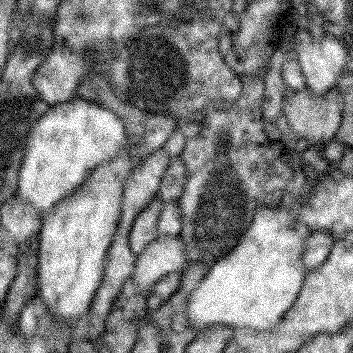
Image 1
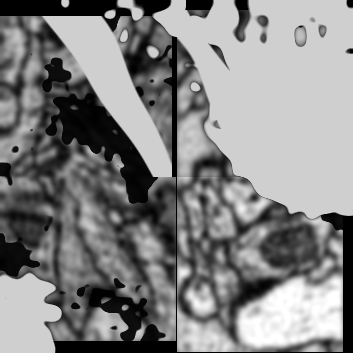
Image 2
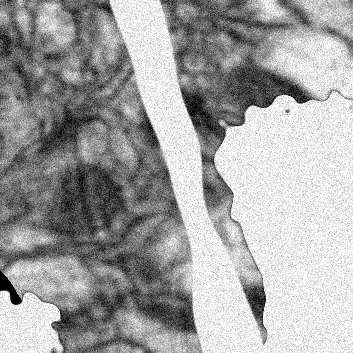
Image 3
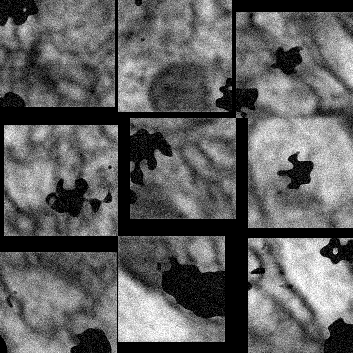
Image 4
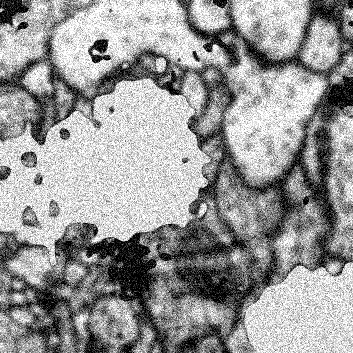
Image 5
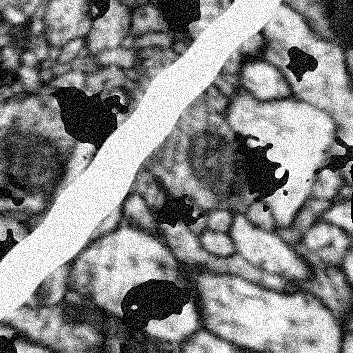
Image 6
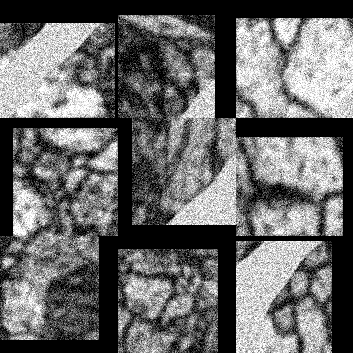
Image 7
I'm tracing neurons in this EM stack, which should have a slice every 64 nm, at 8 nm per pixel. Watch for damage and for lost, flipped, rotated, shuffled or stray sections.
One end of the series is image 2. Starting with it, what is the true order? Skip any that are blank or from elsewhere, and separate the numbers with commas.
2, 5, 3, 7, 6, 4, 1

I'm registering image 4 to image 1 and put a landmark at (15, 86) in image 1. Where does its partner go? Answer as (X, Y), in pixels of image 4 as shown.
(338, 97)

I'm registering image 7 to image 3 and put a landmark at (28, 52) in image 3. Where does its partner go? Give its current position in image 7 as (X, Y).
(167, 270)

